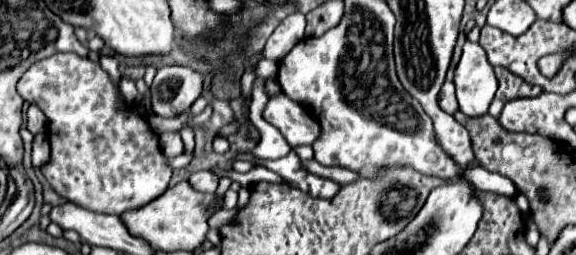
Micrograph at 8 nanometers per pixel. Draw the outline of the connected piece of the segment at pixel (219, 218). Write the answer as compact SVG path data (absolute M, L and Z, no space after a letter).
M221 209L221 211L217 211L213 217L211 217L211 221L209 221L209 225L215 229L221 229L225 223L229 225L229 223L233 223L233 219L237 217L237 209Z

